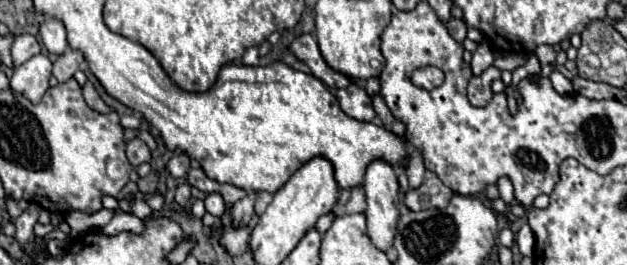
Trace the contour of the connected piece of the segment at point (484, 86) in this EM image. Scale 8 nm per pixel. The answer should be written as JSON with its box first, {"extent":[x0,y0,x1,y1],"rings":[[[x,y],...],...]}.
{"extent":[467,67,501,107],"rings":[[[489,67],[483,75],[479,77],[471,77],[469,79],[469,85],[467,85],[467,97],[469,97],[469,103],[475,105],[475,107],[483,107],[489,103],[489,99],[493,97],[491,93],[491,83],[495,79],[501,79],[501,71],[495,69],[495,67]]]}

